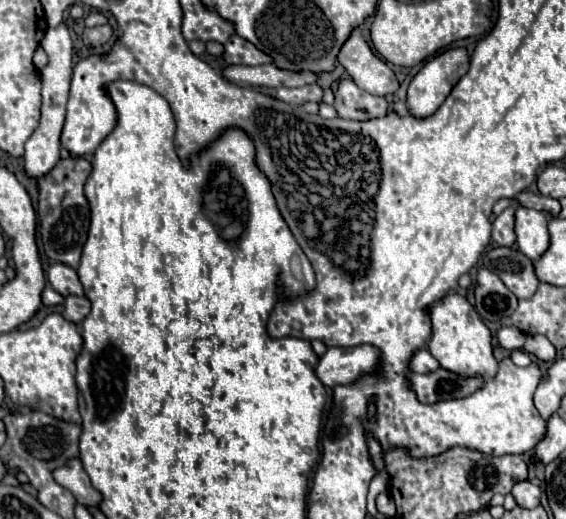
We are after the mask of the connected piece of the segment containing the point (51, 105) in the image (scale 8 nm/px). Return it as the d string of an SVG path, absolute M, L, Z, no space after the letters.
M59 23L57 27L51 27L45 31L43 39L41 39L41 47L45 49L49 63L39 71L41 81L43 81L43 107L41 107L41 121L39 127L33 131L33 135L29 137L29 141L25 143L25 173L31 179L41 179L45 177L59 161L59 135L65 123L65 105L67 105L67 95L69 95L69 83L71 83L71 71L73 71L73 61L71 61L71 53L73 53L73 45L71 45L71 37L67 31L65 23Z

